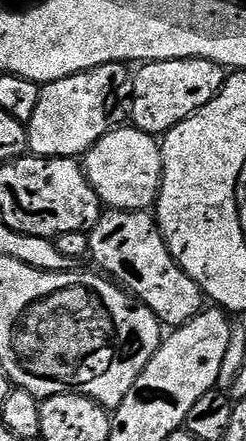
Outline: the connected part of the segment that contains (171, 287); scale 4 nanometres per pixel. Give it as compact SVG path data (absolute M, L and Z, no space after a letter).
M109 210L102 213L89 234L89 254L97 261L98 271L104 272L128 291L166 327L182 326L201 313L203 295L199 284L195 284L195 280L191 280L191 276L187 276L187 272L183 272L180 264L169 254L152 213L144 210Z

